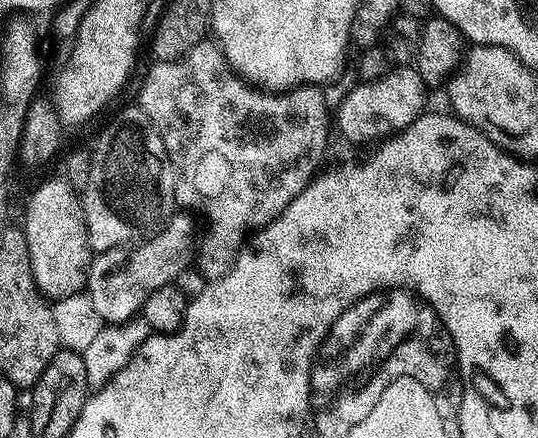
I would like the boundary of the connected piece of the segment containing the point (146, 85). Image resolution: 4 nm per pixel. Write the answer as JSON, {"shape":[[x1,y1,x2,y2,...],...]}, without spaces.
{"shape":[[210,37,197,43,183,59,177,59,172,63,154,61,151,64,146,71,146,76,142,79,142,88,138,91,136,103,156,129,160,141,164,141,164,149,174,166,176,172,174,177,175,204,183,212,193,213,195,216,198,214,200,218,206,219,206,232,203,233,202,239,200,235,196,243,196,267,198,263,198,271,203,275,203,280,213,281,224,277,228,273,228,269,232,269,234,259,247,242,248,236,272,222,308,186,310,180,319,174,320,168,323,166,323,164,321,165,322,158,326,155,326,146,330,143,330,131,332,135,332,115,331,112,330,115,326,112,326,99,318,92,321,90,317,86,299,85,284,91,272,92,247,81,231,67,229,61,226,60,225,52]]}

